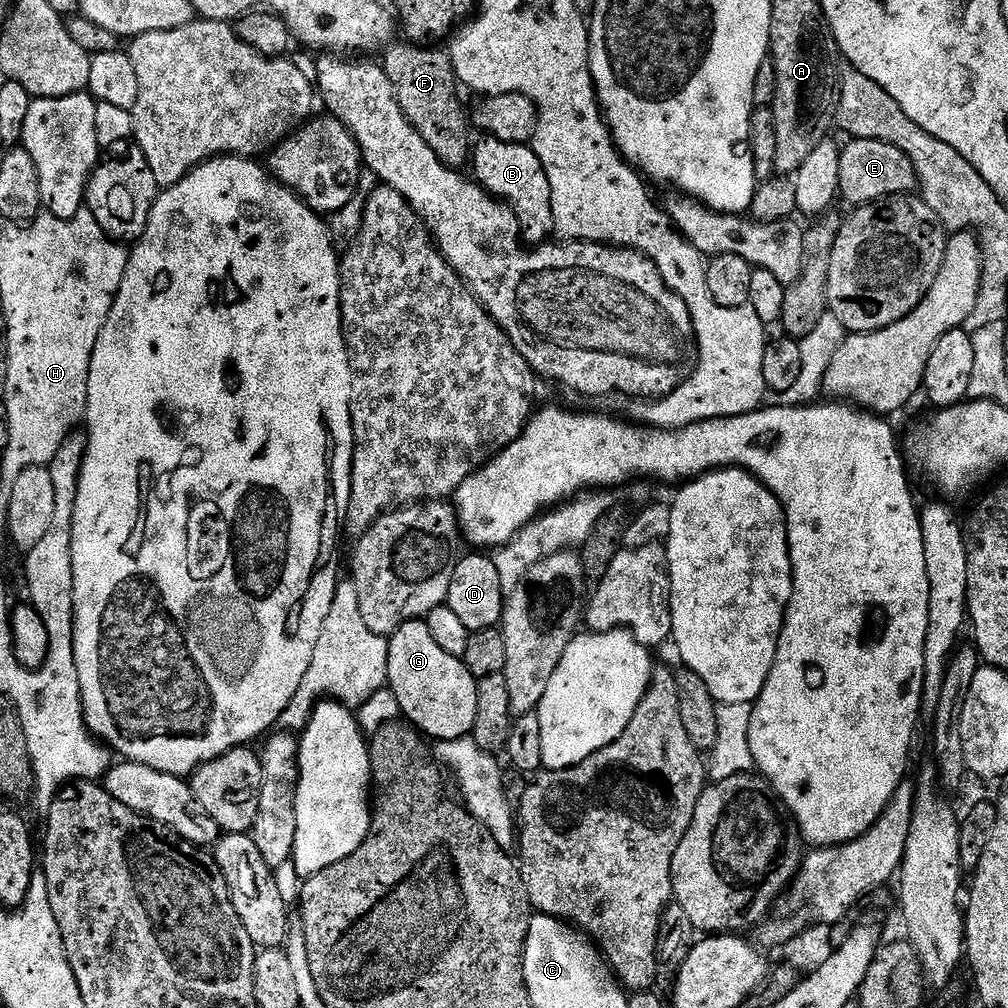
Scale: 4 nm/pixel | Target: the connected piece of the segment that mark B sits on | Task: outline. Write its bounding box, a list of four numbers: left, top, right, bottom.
[470,135,554,246]

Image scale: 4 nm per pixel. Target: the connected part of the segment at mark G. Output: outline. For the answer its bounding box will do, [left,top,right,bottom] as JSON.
[387,619,478,741]

